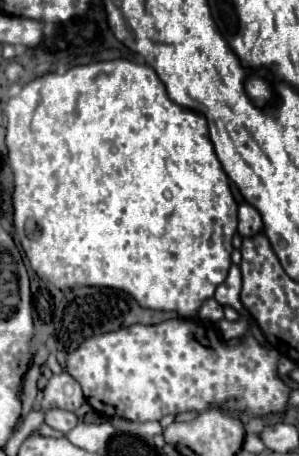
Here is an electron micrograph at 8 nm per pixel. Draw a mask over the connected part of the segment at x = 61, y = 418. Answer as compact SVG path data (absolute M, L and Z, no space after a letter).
M47 410L45 412L45 424L51 426L53 430L59 430L61 434L69 432L71 428L77 426L77 416L73 412L67 412L67 410Z

